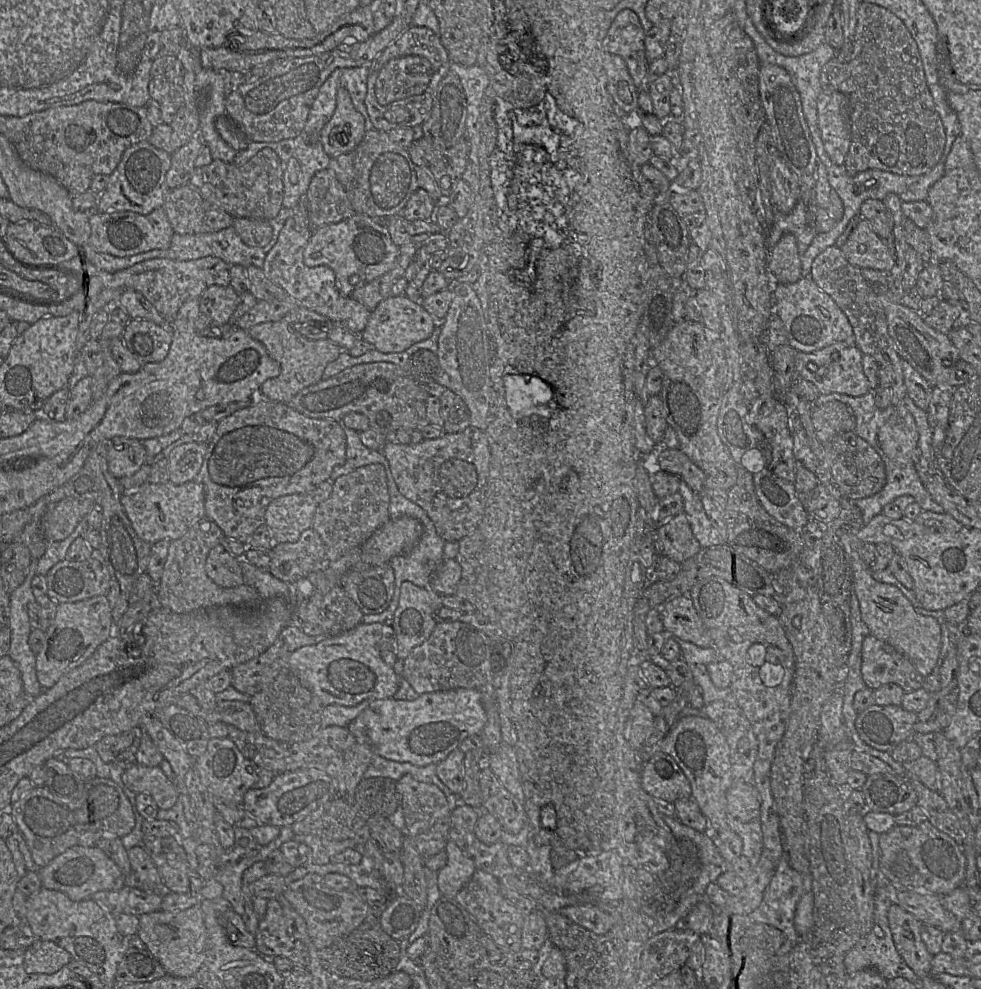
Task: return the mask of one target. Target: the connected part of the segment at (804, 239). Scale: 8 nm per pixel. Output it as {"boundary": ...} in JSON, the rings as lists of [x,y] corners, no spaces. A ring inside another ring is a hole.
{"boundary":[[[801,198],[788,214],[775,210],[774,223],[766,232],[768,250],[774,247],[785,233],[792,233],[795,236],[800,256],[804,254],[817,234],[815,215],[810,214],[807,205]]]}

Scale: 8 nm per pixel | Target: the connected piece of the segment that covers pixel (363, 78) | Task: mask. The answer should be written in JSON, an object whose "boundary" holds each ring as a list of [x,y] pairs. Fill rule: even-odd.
{"boundary":[[[367,65],[352,67],[352,68],[339,68],[339,84],[345,88],[352,100],[354,108],[363,116],[365,120],[366,132],[373,130],[373,124],[367,113],[365,106],[365,97],[367,94],[367,76],[369,68]]]}

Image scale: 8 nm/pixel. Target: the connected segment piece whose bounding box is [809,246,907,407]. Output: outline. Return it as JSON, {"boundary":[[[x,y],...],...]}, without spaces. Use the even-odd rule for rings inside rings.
{"boundary":[[[830,246],[821,252],[813,261],[810,278],[816,285],[827,293],[847,316],[855,335],[856,347],[863,355],[869,355],[879,367],[892,376],[892,406],[897,407],[907,395],[904,382],[903,359],[898,355],[891,337],[889,336],[886,315],[881,307],[873,286],[862,276],[861,269],[851,265],[841,249]]]}

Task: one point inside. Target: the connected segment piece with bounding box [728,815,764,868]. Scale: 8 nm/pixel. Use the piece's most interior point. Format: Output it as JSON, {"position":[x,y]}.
{"position":[750,833]}

